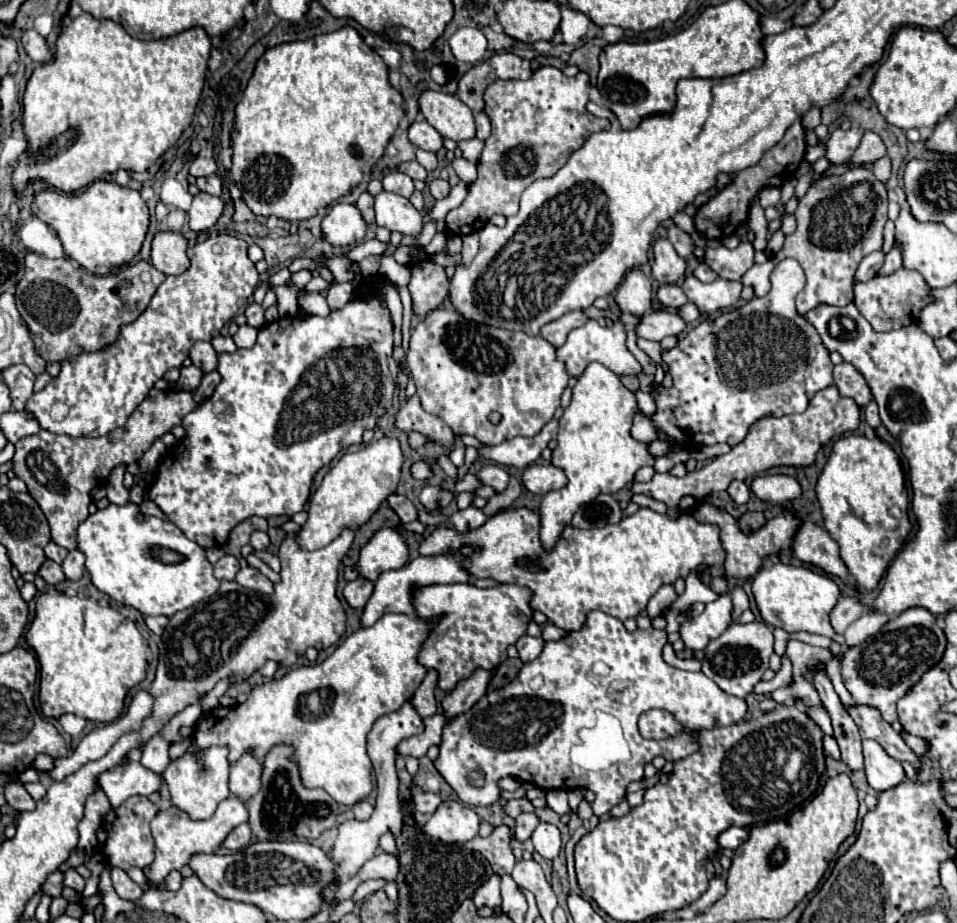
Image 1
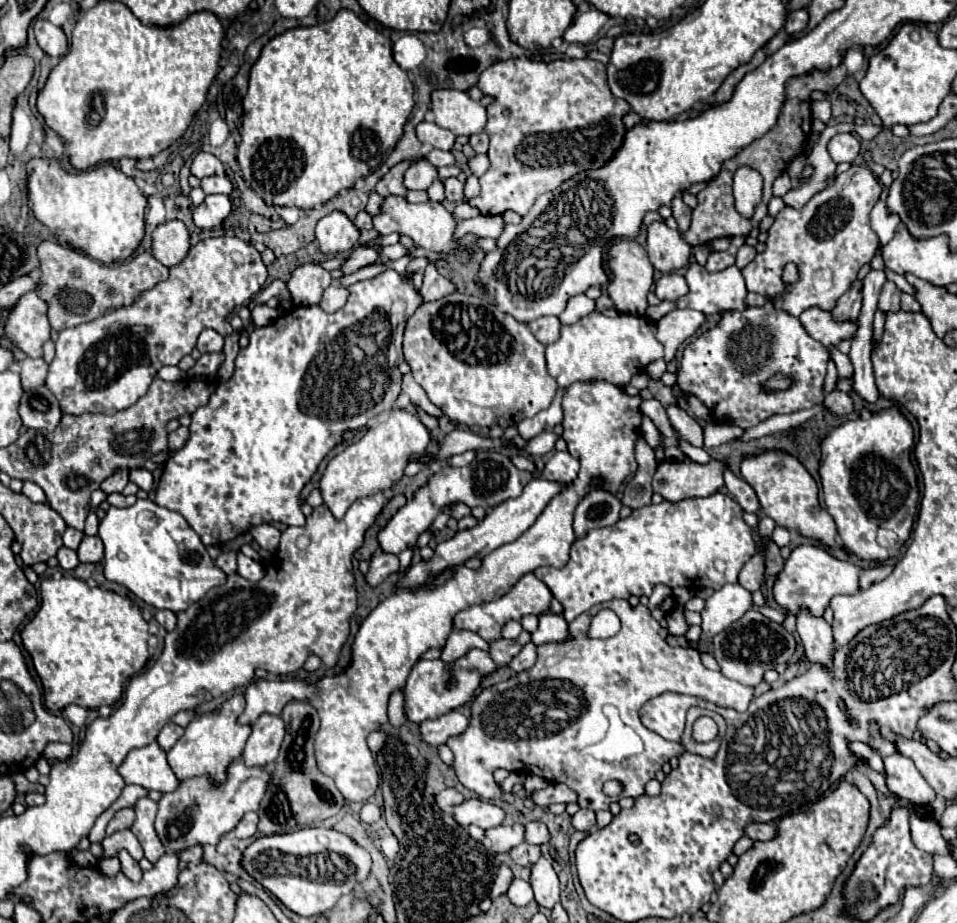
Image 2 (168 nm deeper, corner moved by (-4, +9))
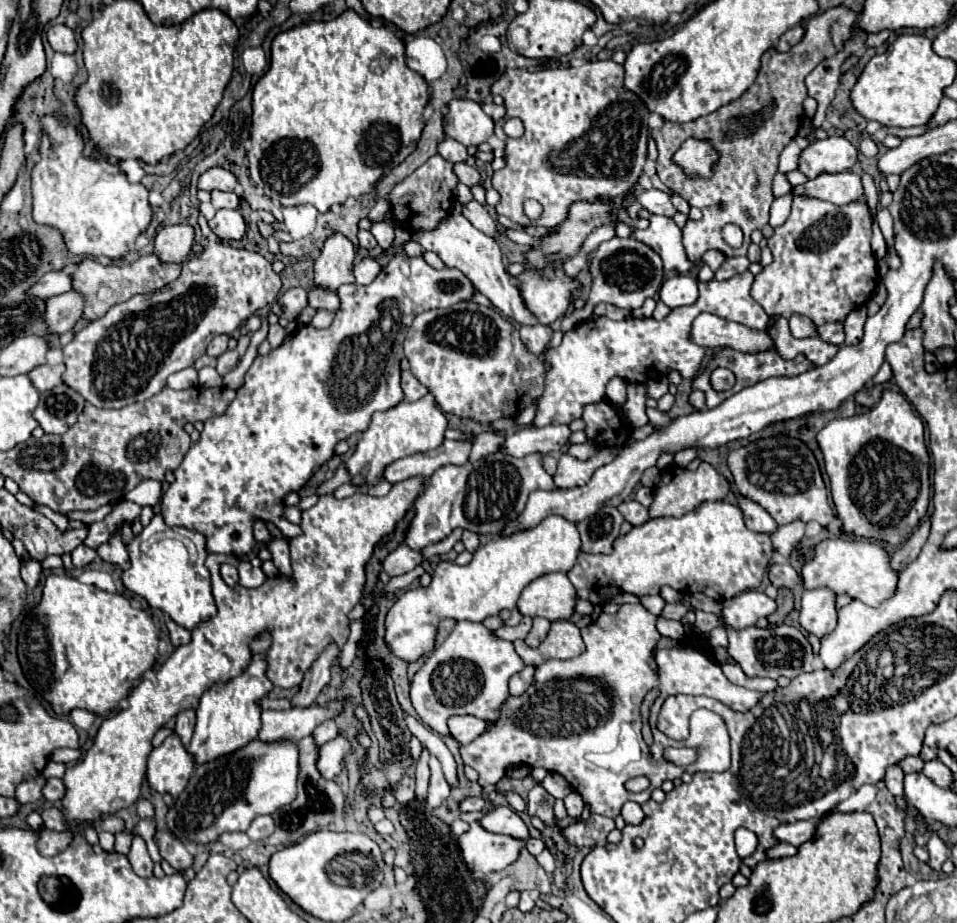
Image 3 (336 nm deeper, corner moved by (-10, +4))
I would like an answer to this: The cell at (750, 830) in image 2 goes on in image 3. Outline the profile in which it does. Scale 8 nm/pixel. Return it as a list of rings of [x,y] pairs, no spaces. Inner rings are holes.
[[[800,820],[794,824],[780,824],[772,834],[778,842],[788,842],[792,846],[800,846],[812,838],[816,830],[816,820]]]

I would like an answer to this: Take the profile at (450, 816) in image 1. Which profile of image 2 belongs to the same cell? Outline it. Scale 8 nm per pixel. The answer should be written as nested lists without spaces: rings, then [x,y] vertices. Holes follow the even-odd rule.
[[[466,799],[462,805],[454,807],[454,815],[458,825],[478,825],[480,829],[492,829],[502,825],[506,813],[500,805],[482,799]]]

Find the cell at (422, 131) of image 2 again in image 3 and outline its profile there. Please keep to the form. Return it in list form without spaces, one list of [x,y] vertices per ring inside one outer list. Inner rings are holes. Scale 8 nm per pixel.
[[[444,136],[438,142],[438,154],[442,158],[446,158],[448,162],[464,162],[468,158],[466,146],[460,144],[460,142],[456,142],[456,140],[452,140],[452,138],[448,138],[448,136]]]

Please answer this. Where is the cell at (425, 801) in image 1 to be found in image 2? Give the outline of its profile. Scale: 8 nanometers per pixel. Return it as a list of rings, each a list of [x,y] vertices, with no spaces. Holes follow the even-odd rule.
[[[444,789],[442,793],[436,795],[436,803],[447,813],[452,813],[454,805],[460,805],[464,801],[464,795],[456,789]]]

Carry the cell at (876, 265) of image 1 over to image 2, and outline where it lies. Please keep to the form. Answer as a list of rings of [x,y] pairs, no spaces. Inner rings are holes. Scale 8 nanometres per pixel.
[[[854,281],[852,289],[844,293],[832,309],[834,321],[854,321],[862,307],[862,281]]]

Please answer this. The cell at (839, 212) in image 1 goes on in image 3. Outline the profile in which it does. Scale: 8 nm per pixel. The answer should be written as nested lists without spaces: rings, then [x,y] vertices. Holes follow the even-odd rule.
[[[794,196],[792,214],[782,226],[774,228],[774,236],[768,240],[774,262],[754,276],[752,298],[768,316],[790,318],[792,314],[802,314],[816,326],[844,320],[872,296],[880,282],[870,236],[870,212],[864,200],[836,206],[816,198]]]

